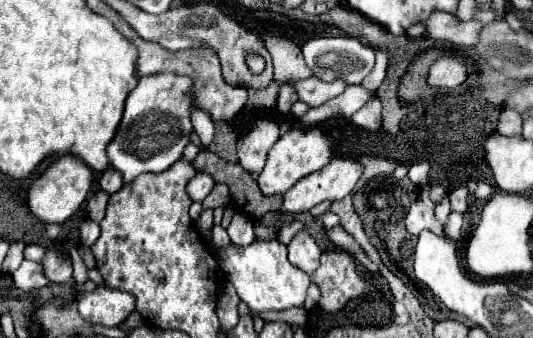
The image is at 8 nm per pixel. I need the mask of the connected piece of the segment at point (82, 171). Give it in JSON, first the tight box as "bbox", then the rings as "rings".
{"bbox":[27,154,91,224],"rings":[[[65,154],[57,158],[53,164],[47,166],[47,170],[35,178],[27,188],[27,206],[31,214],[41,220],[43,224],[61,224],[65,222],[85,200],[91,186],[91,168],[77,156]]]}

